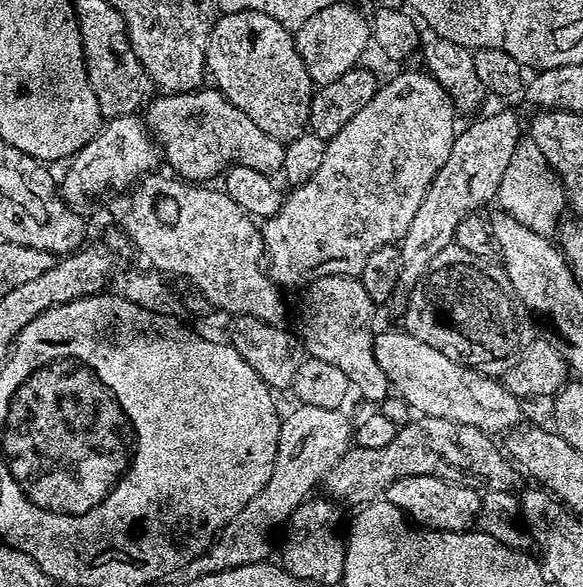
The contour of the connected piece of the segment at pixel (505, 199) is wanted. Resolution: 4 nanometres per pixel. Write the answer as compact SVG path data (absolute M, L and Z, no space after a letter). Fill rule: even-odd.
M530 140L521 141L517 146L506 172L502 176L502 184L498 195L499 209L505 214L514 216L526 228L530 228L536 234L551 235L556 221L560 218L560 209L566 206L564 187L561 186L555 170L548 167L548 162L538 152L538 148Z

